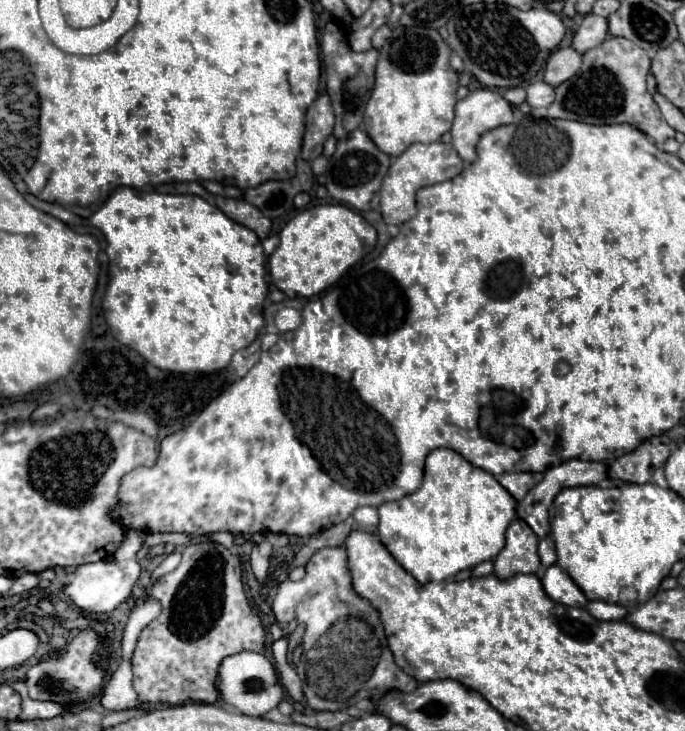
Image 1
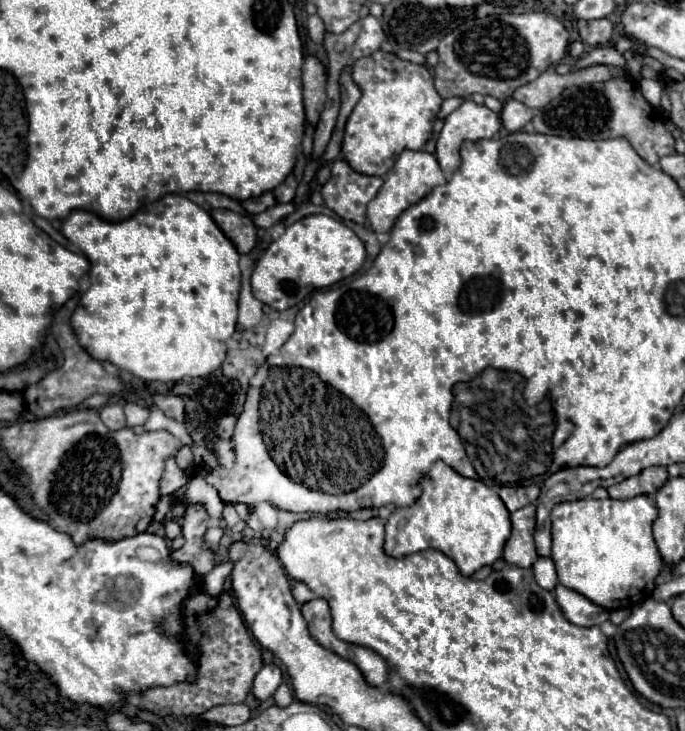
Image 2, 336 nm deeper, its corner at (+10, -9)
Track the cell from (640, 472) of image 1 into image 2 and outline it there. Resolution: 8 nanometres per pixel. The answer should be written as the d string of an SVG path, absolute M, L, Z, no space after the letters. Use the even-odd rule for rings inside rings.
M651 466L651 468L645 468L641 474L611 486L609 496L611 498L633 498L633 496L639 496L639 494L653 496L667 482L667 478L669 478L667 468Z

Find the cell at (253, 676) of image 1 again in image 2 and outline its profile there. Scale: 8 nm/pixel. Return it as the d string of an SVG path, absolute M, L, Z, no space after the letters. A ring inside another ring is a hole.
M265 664L257 676L255 676L255 682L253 682L253 694L259 698L259 700L265 700L269 696L273 696L273 692L277 690L277 686L283 682L283 672L277 664Z

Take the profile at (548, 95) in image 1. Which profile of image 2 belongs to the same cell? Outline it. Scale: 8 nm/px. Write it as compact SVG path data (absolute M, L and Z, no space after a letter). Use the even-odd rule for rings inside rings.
M509 98L505 104L503 104L503 110L501 110L501 122L503 126L509 130L509 132L519 132L523 130L523 126L527 122L531 122L533 118L533 110L527 108L525 104Z

